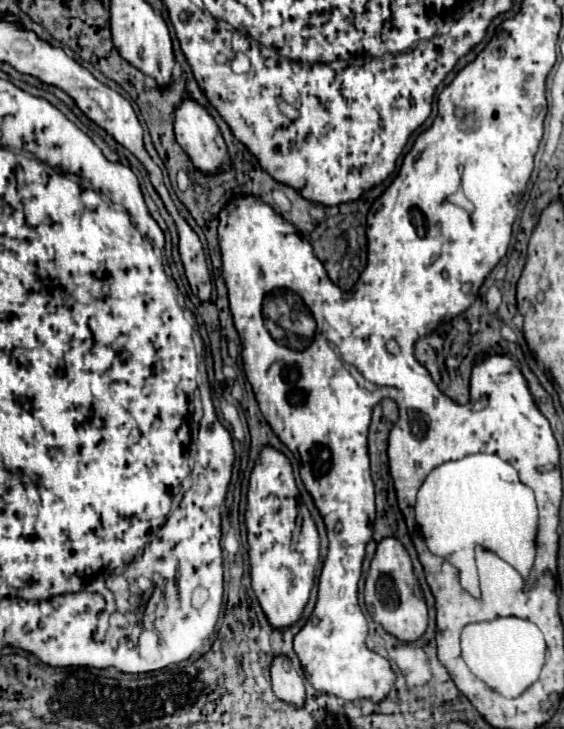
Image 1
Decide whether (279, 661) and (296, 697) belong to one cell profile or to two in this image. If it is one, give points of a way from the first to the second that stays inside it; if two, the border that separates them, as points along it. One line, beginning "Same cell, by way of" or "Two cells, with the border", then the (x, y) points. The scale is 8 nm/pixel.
Same cell, by way of (290, 692)

